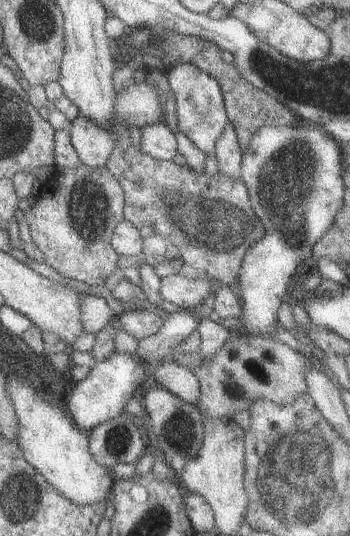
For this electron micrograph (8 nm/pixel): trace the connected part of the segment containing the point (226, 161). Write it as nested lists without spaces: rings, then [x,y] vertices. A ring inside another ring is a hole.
[[[227,121],[221,135],[213,143],[213,157],[215,157],[215,163],[217,163],[217,171],[225,173],[225,175],[239,177],[239,159],[241,159],[241,155],[243,155],[243,151],[237,143],[235,129]]]

